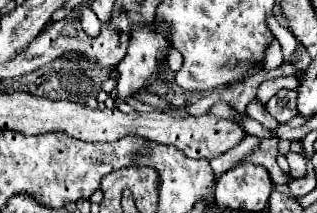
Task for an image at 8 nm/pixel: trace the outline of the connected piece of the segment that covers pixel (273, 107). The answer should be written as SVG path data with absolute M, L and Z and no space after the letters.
M280 89L268 103L266 103L268 113L278 121L278 123L286 123L290 121L298 109L296 109L296 91L288 91L288 89Z

